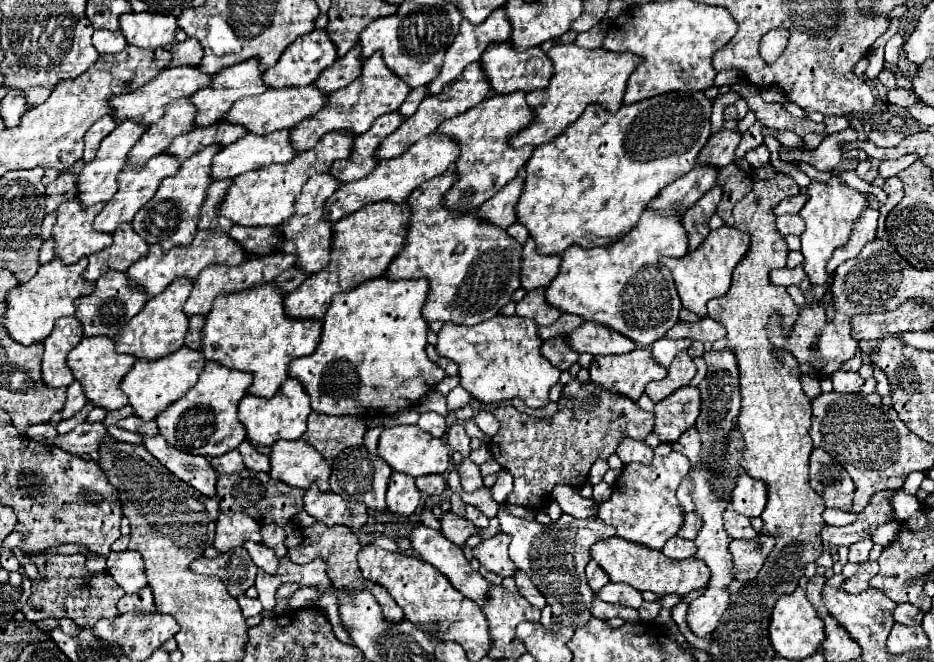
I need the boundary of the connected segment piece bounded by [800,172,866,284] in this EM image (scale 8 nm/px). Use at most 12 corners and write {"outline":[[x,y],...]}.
{"outline":[[834,172],[812,180],[800,210],[804,270],[818,284],[848,242],[866,196]]}

